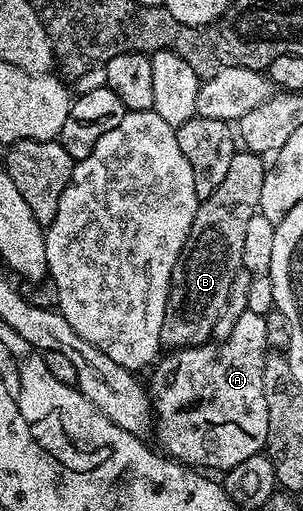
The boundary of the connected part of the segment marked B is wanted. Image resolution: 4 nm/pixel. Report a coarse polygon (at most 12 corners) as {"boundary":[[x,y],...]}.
{"boundary":[[236,151],[199,203],[161,323],[206,345],[243,269],[268,166]]}

